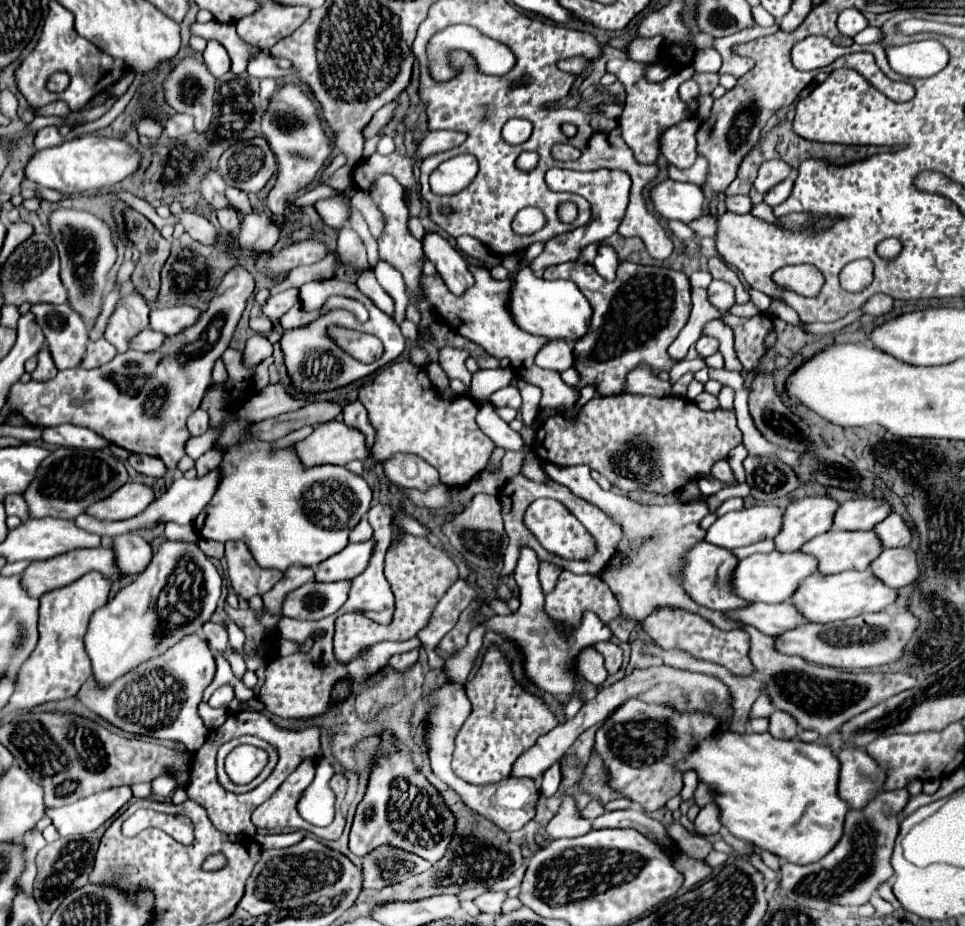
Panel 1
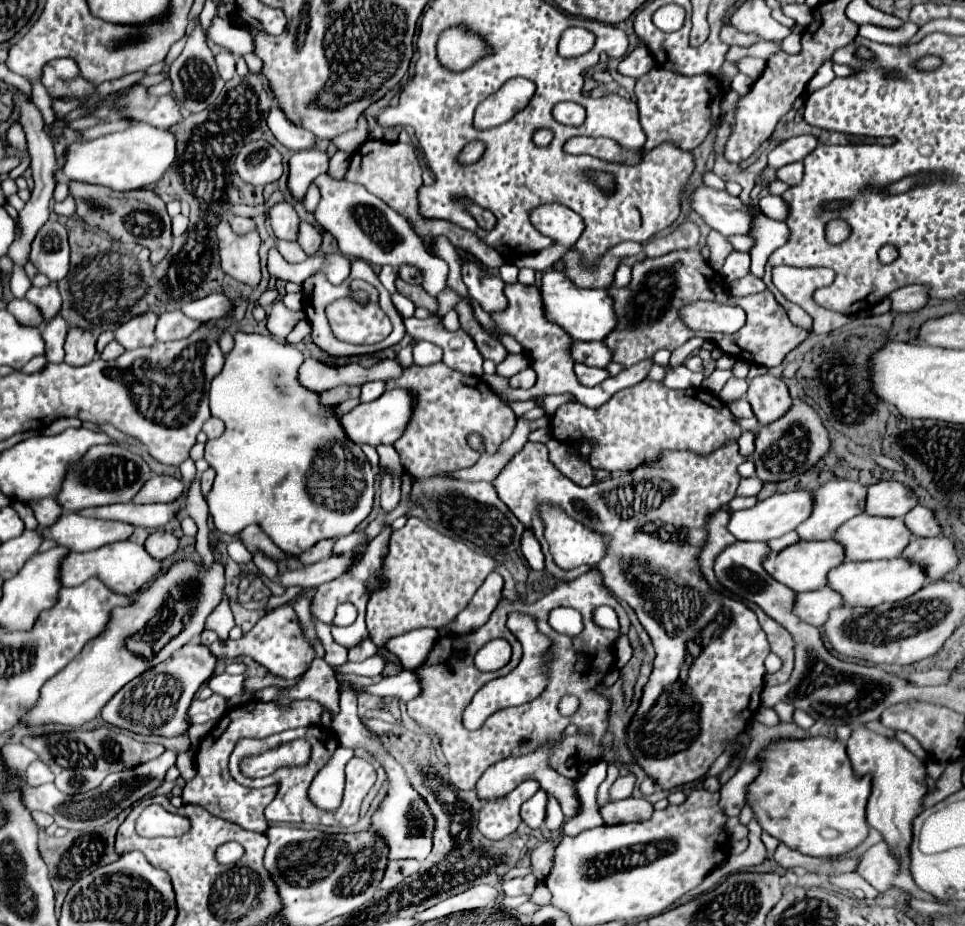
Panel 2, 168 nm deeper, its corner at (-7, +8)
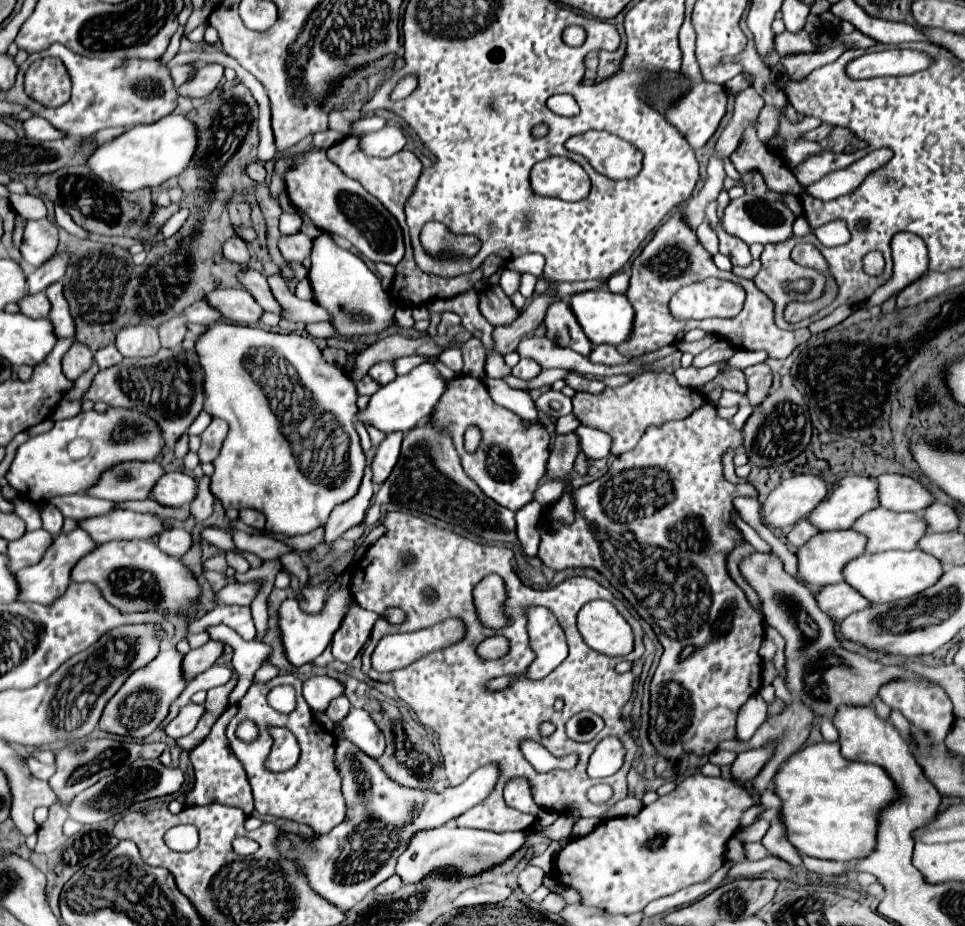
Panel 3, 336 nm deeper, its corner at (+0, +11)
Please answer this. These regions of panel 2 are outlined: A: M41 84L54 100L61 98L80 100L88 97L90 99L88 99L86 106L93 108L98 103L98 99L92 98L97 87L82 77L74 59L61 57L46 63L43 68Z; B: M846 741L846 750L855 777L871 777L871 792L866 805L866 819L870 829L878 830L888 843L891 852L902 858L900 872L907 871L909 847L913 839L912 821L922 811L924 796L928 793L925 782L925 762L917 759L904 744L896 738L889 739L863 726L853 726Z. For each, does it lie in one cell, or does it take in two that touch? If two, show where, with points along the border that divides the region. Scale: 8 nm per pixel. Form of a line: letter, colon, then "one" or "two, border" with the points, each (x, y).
A: one
B: one

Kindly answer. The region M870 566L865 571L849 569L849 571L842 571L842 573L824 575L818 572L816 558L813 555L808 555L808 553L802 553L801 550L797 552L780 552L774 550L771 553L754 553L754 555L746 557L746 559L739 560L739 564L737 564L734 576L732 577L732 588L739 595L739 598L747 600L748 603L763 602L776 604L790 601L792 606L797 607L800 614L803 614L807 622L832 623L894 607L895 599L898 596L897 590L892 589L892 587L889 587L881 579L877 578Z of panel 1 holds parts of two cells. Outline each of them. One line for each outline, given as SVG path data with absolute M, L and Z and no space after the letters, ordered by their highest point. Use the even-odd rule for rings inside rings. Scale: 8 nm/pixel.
M772 551L771 553L754 553L746 559L739 560L732 577L732 588L748 603L763 602L767 604L790 601L795 590L799 589L804 579L818 572L818 562L813 555L797 552Z
M870 566L865 571L849 569L831 575L815 572L804 579L803 584L800 584L799 589L791 596L790 602L792 606L797 607L800 614L803 614L807 622L821 624L893 608L898 596L897 590L877 578Z

